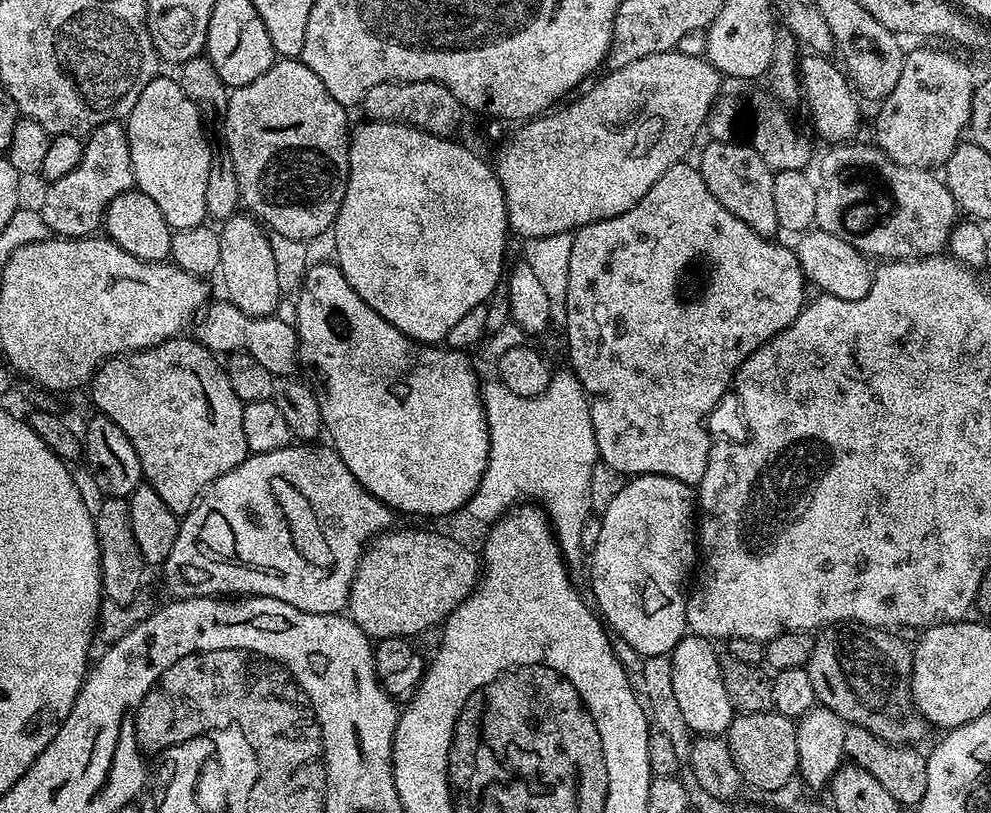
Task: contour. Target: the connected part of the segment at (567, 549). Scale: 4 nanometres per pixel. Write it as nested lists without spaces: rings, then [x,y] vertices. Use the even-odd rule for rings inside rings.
[[[571,370],[559,372],[553,371],[552,381],[546,386],[546,390],[541,396],[516,396],[507,386],[499,382],[493,384],[485,383],[482,388],[482,399],[484,402],[484,417],[488,423],[488,468],[484,472],[482,482],[478,486],[478,490],[468,499],[466,512],[469,512],[478,523],[483,526],[491,526],[505,516],[509,510],[523,505],[525,502],[538,502],[539,507],[548,513],[548,522],[552,525],[552,531],[556,534],[556,540],[560,544],[560,550],[564,554],[564,559],[569,565],[575,566],[580,559],[585,559],[585,549],[580,547],[582,542],[582,530],[588,525],[592,512],[592,475],[596,472],[596,464],[598,468],[598,446],[594,438],[594,422],[592,421],[592,406],[588,398],[588,393],[584,387],[580,385],[580,379],[576,373]]]

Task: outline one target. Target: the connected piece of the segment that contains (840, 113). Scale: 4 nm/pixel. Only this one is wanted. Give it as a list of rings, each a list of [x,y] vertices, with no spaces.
[[[804,54],[800,59],[800,87],[803,99],[808,100],[808,108],[812,111],[812,124],[816,127],[816,132],[825,140],[825,145],[835,146],[847,144],[857,139],[856,131],[860,128],[860,104],[857,93],[854,91],[849,78],[842,71],[839,63],[831,64],[833,61],[827,56],[819,54]]]

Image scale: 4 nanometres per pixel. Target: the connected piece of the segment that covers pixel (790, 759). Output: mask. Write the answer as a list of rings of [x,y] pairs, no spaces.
[[[775,710],[739,713],[726,733],[728,749],[738,766],[741,781],[760,792],[771,794],[797,775],[800,767],[796,720]]]

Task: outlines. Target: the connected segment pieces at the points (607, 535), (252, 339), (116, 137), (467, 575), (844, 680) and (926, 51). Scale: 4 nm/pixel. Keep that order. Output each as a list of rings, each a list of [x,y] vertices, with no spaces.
[[[643,474],[629,479],[625,488],[620,488],[612,496],[612,501],[604,508],[604,516],[599,517],[600,529],[598,530],[598,546],[590,549],[590,560],[592,556],[592,596],[596,599],[595,607],[598,609],[599,615],[602,617],[603,623],[615,635],[626,638],[626,642],[630,642],[630,646],[634,646],[634,650],[638,650],[638,654],[646,656],[667,656],[672,649],[676,647],[676,643],[686,635],[688,619],[686,618],[686,591],[684,592],[684,584],[680,581],[680,575],[683,574],[684,568],[695,569],[698,564],[698,500],[694,495],[693,489],[689,485],[675,480],[669,476],[645,476]]]
[[[227,302],[209,303],[203,316],[195,325],[197,328],[194,336],[209,352],[213,354],[245,352],[261,366],[266,366],[266,370],[270,370],[270,374],[277,378],[291,377],[295,373],[292,371],[298,368],[296,329],[285,322],[280,322],[276,316],[247,316],[242,314],[242,310],[238,310],[238,306]]]
[[[120,122],[97,124],[91,129],[91,132],[92,137],[84,140],[82,162],[78,162],[78,166],[74,166],[74,170],[70,170],[70,174],[51,181],[44,192],[44,201],[38,204],[38,211],[46,222],[49,233],[60,238],[83,238],[99,233],[104,223],[104,216],[108,213],[110,202],[114,202],[114,198],[118,198],[124,192],[133,191],[136,182],[130,162],[127,127]]]
[[[399,528],[380,533],[371,540],[356,567],[348,595],[347,615],[373,641],[386,638],[416,638],[427,628],[443,625],[448,615],[476,588],[480,581],[482,560],[460,540],[427,532],[424,528]]]
[[[851,622],[828,624],[825,628],[821,628],[815,633],[812,642],[812,653],[810,654],[806,667],[810,674],[810,686],[814,686],[814,694],[816,695],[817,701],[819,701],[827,711],[838,714],[838,718],[845,725],[851,726],[857,724],[858,726],[862,726],[862,730],[870,730],[870,734],[882,738],[887,744],[912,746],[917,743],[915,740],[923,738],[924,728],[926,729],[926,721],[912,702],[912,648],[906,641],[897,639],[891,631],[883,628],[871,628],[865,624],[853,624]]]
[[[916,48],[913,52],[909,51],[905,55],[902,62],[902,72],[898,77],[898,82],[894,85],[894,90],[891,90],[888,97],[884,98],[879,105],[880,113],[876,116],[876,137],[874,143],[876,147],[881,148],[884,153],[894,162],[905,164],[911,168],[926,168],[936,170],[943,166],[950,158],[950,154],[954,154],[957,144],[961,143],[962,136],[960,131],[965,131],[966,125],[972,118],[972,93],[974,91],[974,79],[972,80],[972,72],[968,69],[968,64],[964,60],[959,60],[956,56],[951,56],[948,52],[939,52],[936,48]]]

